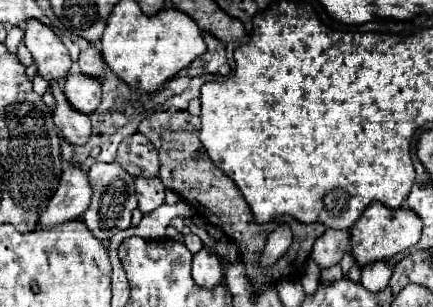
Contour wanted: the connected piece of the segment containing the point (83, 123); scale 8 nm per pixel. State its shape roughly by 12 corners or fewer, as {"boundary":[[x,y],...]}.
{"boundary":[[60,83],[56,97],[54,123],[70,145],[86,145],[92,135],[90,119],[70,107]]}

